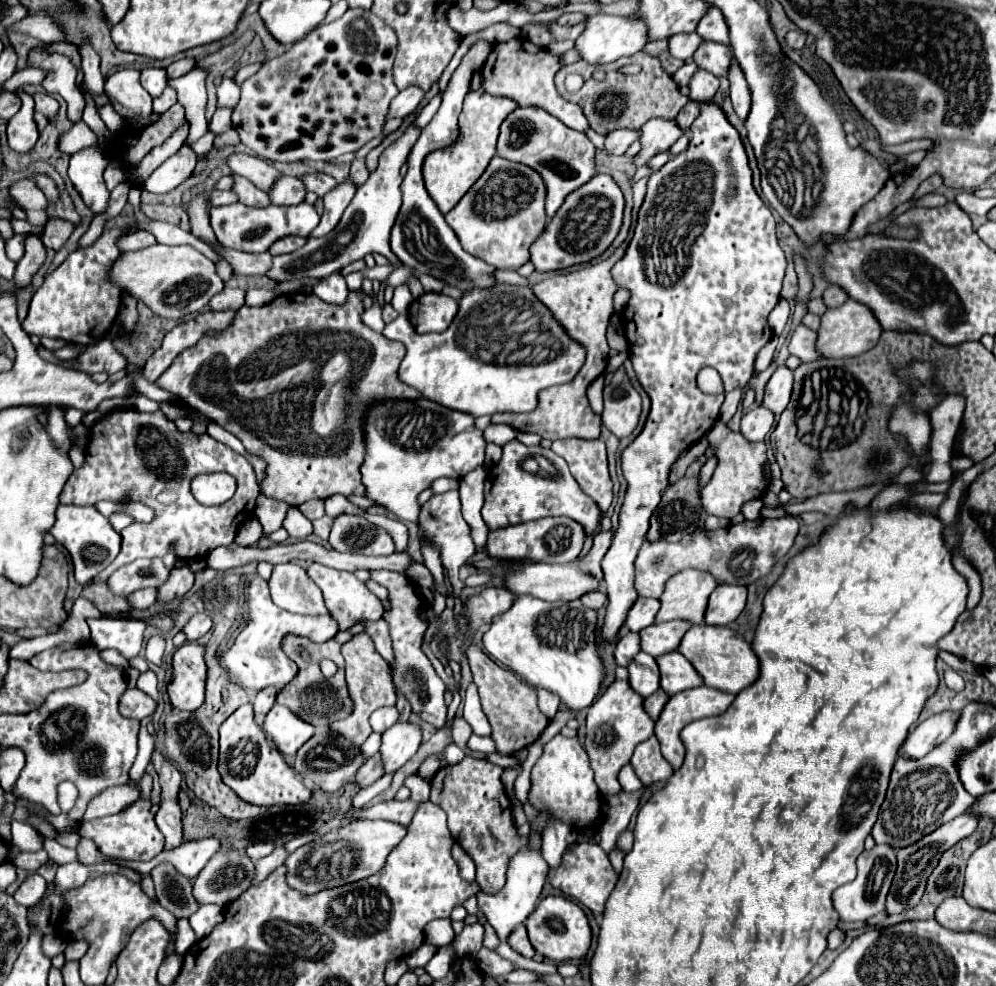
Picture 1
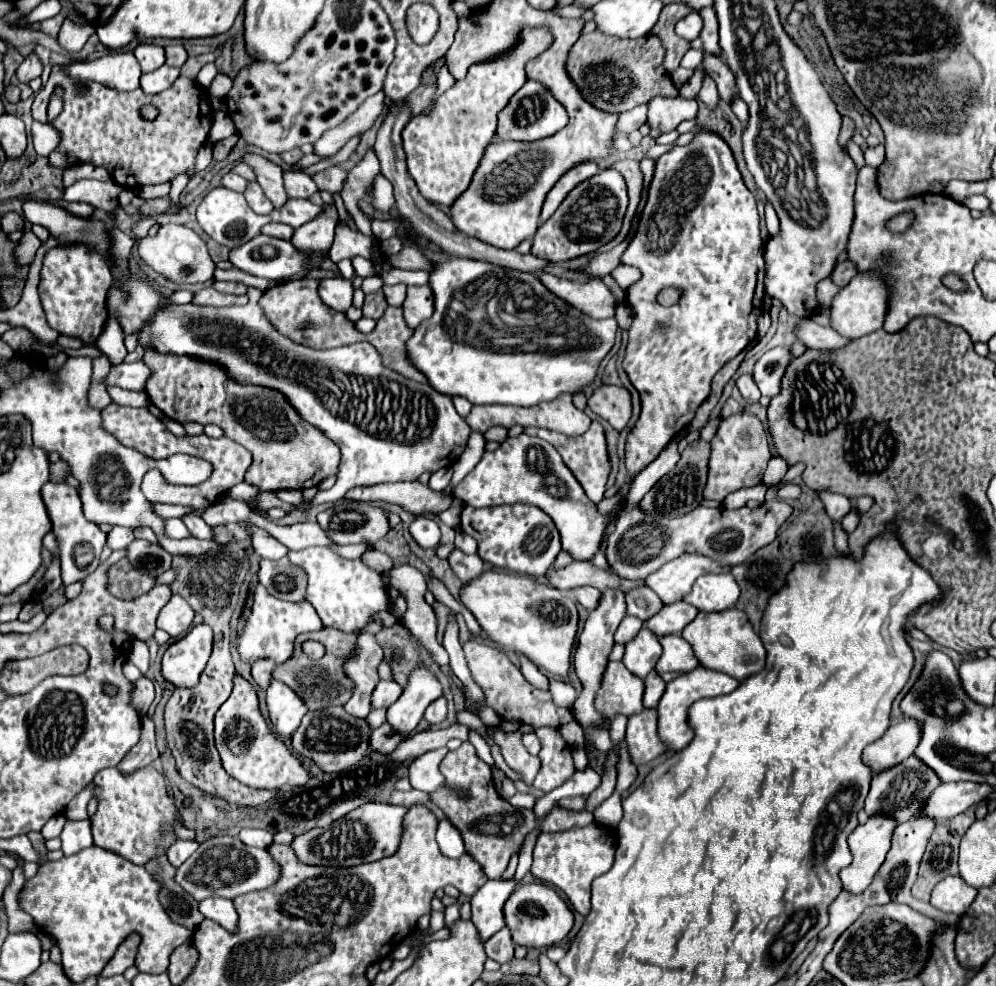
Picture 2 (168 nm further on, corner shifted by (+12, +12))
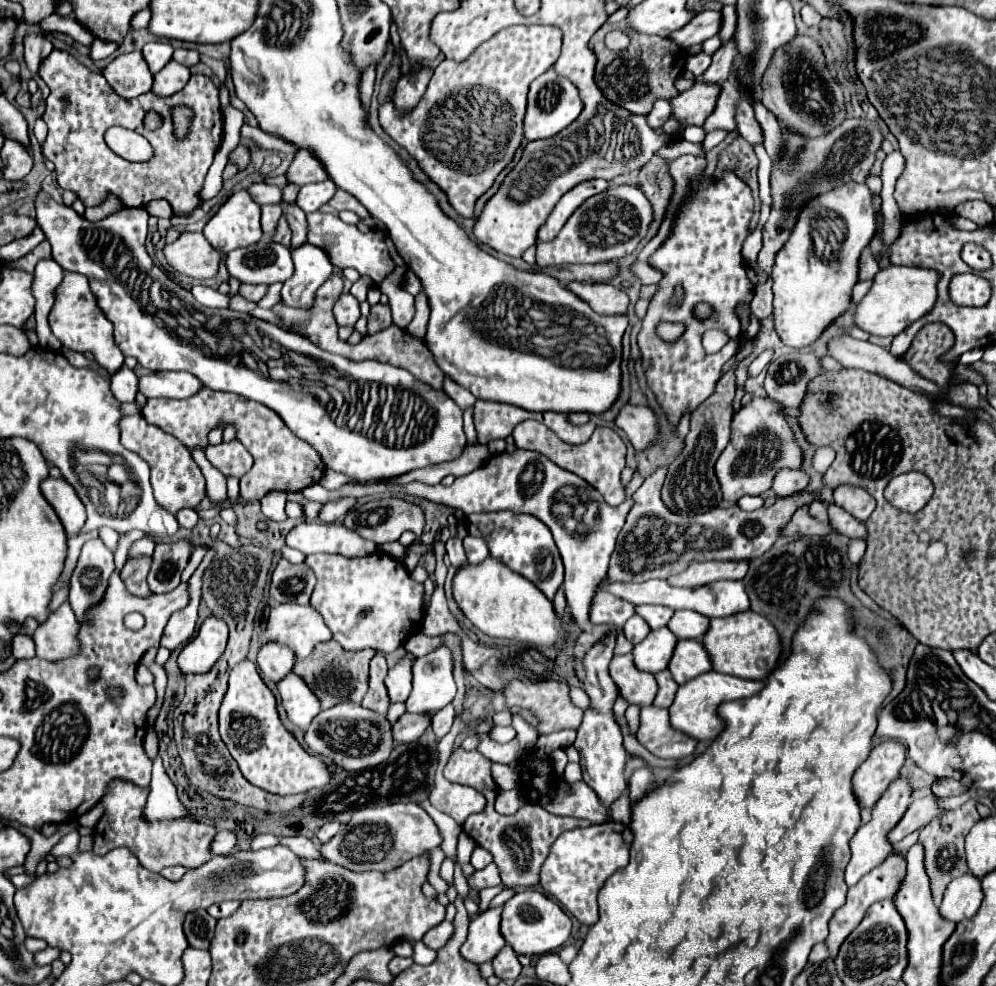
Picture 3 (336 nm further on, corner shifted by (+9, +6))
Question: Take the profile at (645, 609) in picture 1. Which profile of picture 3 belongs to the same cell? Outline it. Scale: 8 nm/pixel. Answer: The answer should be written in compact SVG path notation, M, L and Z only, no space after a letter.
M644 604L644 606L638 606L638 608L636 608L636 614L638 614L638 616L642 616L642 618L646 618L648 626L650 626L652 630L656 630L656 628L666 626L674 612L672 612L670 608L666 608L666 606L652 606L652 604Z

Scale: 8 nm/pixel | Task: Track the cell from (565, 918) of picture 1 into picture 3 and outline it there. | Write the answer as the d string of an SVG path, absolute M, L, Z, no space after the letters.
M522 890L516 892L506 904L502 912L502 936L506 942L516 950L516 948L528 948L528 950L518 950L516 954L526 954L526 956L540 956L554 952L562 948L562 944L570 936L570 918L566 912L550 900L546 894L538 890Z

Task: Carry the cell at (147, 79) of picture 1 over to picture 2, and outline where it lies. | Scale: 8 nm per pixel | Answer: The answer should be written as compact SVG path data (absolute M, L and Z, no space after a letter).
M139 44L133 52L135 52L137 62L141 64L143 74L145 72L153 72L159 66L165 64L165 50L161 46L155 46L155 44Z

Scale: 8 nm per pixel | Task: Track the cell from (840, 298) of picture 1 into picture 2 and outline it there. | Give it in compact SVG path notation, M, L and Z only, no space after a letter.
M843 260L843 262L839 262L837 268L833 270L831 278L833 278L835 284L839 284L839 286L847 286L849 280L851 280L857 272L859 272L859 270L855 268L855 264L851 264L851 260Z

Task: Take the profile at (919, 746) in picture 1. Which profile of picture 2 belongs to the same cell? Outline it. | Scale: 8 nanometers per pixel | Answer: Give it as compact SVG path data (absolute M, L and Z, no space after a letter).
M905 718L901 724L889 726L887 732L863 750L863 762L871 768L873 776L893 768L907 760L917 748L921 738L921 726L913 718Z

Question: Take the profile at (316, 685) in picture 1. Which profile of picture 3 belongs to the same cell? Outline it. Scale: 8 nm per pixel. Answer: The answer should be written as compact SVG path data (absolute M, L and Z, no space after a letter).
M330 640L330 642L322 642L314 648L314 652L304 658L298 660L292 668L292 672L296 676L300 676L306 686L316 694L316 698L322 704L322 710L332 708L344 700L350 702L360 702L364 698L364 694L368 692L368 662L372 660L376 652L366 648L366 650L358 650L358 652L348 652L342 646L338 646L338 642Z

